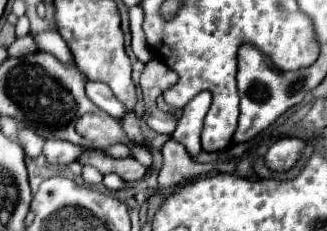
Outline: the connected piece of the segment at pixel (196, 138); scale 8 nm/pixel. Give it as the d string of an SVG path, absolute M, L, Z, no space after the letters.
M209 91L197 93L197 97L193 97L185 105L185 109L181 113L181 121L175 129L175 133L171 135L175 141L185 145L185 149L189 151L191 157L197 157L201 153L203 119L205 119L209 107L211 107L211 93Z

